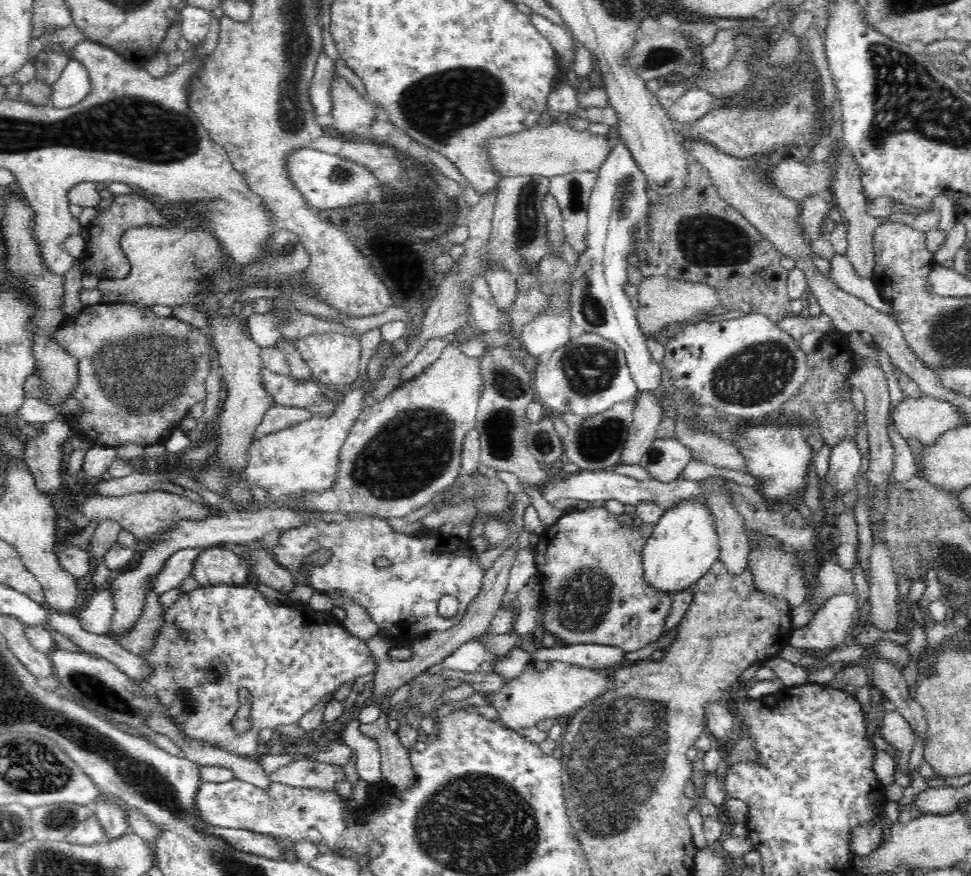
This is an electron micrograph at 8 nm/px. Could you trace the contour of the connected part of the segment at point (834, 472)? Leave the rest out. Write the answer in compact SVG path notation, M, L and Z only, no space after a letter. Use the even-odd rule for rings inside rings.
M845 438L833 446L829 460L829 470L824 480L844 495L855 488L856 473L860 468L860 450L854 439Z

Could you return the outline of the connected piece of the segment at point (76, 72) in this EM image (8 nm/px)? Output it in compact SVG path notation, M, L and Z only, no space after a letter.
M72 58L54 82L50 102L56 108L68 108L82 102L89 95L91 84L88 69Z

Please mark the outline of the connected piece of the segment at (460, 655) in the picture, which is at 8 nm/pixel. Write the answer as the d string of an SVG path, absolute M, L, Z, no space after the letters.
M475 637L462 644L460 648L456 648L450 656L442 660L442 664L438 663L436 666L442 666L443 669L458 669L462 672L476 672L483 662L494 664L498 660L499 657L488 652L483 642Z

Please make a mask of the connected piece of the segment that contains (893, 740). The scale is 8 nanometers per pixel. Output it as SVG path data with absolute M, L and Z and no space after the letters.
M883 711L878 726L878 735L884 739L892 750L901 752L913 750L915 731L900 712Z

